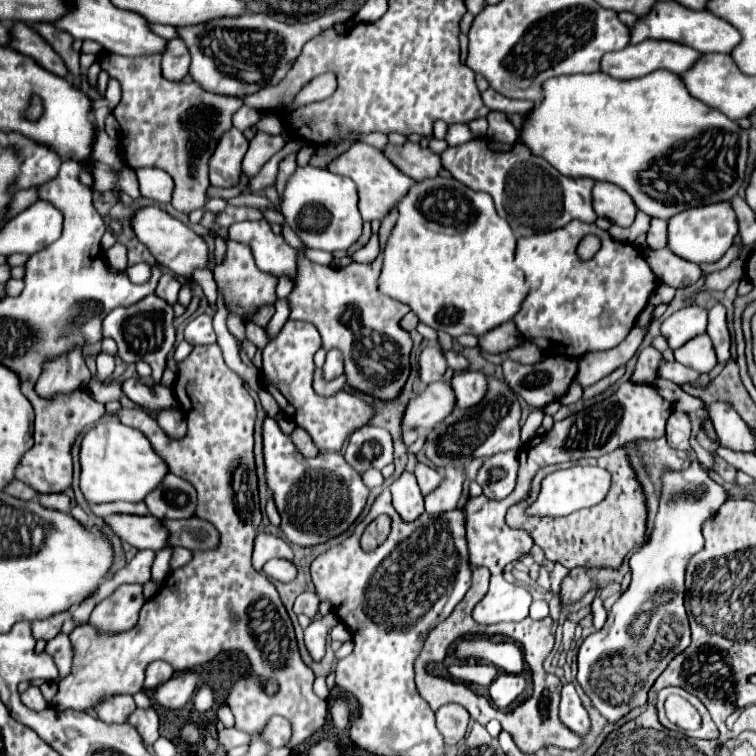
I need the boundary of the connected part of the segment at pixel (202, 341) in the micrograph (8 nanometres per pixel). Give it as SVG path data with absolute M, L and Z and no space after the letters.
M202 313L202 315L196 317L196 321L190 321L186 325L184 339L190 345L210 345L210 343L216 343L216 333L212 329L212 317Z

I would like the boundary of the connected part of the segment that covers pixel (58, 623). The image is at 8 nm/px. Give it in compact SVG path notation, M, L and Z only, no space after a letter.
M68 611L68 615L56 615L56 619L44 619L40 623L32 623L32 637L36 641L40 641L40 639L50 641L52 637L58 635L64 619L68 619L68 617L70 617L70 611Z

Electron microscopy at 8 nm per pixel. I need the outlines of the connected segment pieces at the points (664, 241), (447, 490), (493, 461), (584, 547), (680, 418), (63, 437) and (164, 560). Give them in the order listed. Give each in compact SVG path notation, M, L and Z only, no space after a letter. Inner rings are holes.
M652 219L648 231L648 247L650 249L666 249L668 247L668 221Z
M460 471L454 481L442 481L436 491L426 495L426 511L428 513L444 513L444 511L454 511L460 501L462 493L462 483L464 483L464 473Z
M518 451L496 453L484 459L476 483L484 489L484 495L488 499L504 499L514 489L516 473L518 473Z
M616 449L608 455L602 455L598 458L583 458L576 462L567 462L557 465L547 466L540 469L534 476L531 484L530 495L527 499L514 503L508 513L506 513L506 523L514 529L524 529L532 535L534 543L544 549L546 557L554 563L564 565L566 569L574 567L618 567L624 557L636 546L639 549L646 541L646 505L644 497L640 491L638 481L634 479L634 473L626 461L626 453L622 449ZM578 465L598 465L606 469L612 475L612 487L606 495L604 501L590 509L580 509L574 515L568 517L526 517L524 507L528 507L538 496L539 486L547 475L557 471Z
M674 411L668 419L668 445L676 449L690 449L690 419L682 411Z
M24 381L22 385L24 395L30 399L36 411L36 425L34 425L34 447L26 451L16 467L16 479L30 485L40 493L60 493L72 487L72 445L76 437L82 433L84 427L100 421L106 413L102 403L96 403L90 393L86 391L72 391L72 393L56 393L50 399L44 399L36 393L34 383Z
M166 547L164 551L158 551L158 555L156 555L156 561L152 565L152 581L156 585L160 585L166 579L166 575L168 575L168 559L170 559L170 553L172 553L172 547Z

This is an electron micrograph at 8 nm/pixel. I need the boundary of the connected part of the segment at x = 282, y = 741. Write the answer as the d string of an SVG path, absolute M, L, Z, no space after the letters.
M280 715L270 717L270 721L262 729L260 737L272 747L284 747L288 743L288 739L290 739L290 723L288 723L288 719L284 719Z

